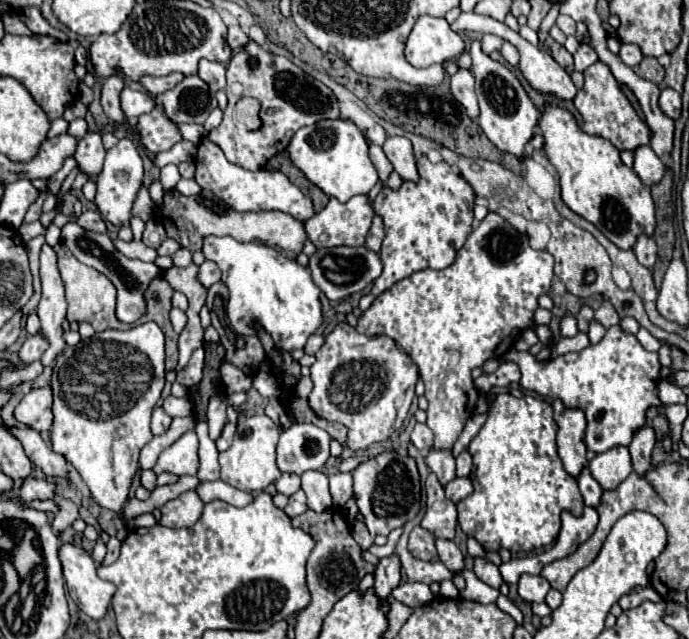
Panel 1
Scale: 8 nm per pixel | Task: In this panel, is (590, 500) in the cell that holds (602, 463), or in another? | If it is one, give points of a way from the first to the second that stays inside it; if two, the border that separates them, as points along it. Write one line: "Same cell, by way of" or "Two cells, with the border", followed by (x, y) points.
Two cells, with the border (588, 465), (589, 470), (591, 471), (591, 476), (593, 476), (593, 478), (595, 478), (595, 480), (599, 482), (601, 488), (604, 490)

